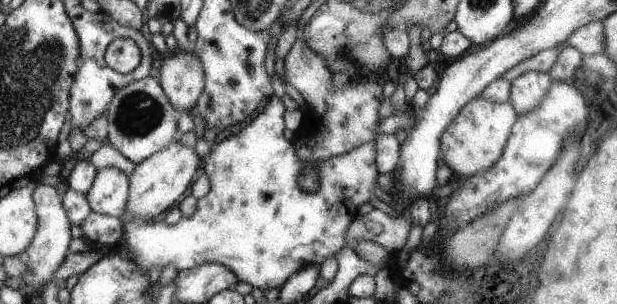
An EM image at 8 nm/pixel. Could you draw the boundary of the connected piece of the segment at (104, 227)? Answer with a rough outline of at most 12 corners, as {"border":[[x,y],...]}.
{"border":[[96,212],[79,227],[96,246],[115,246],[121,219]]}

